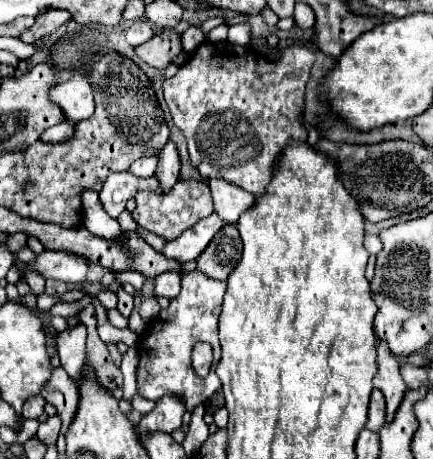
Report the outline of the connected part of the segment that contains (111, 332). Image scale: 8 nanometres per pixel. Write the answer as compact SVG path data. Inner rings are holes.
M92 296L92 304L96 306L96 316L98 316L98 334L100 334L100 340L102 340L104 344L110 344L110 342L114 342L114 344L124 342L124 344L132 346L132 344L134 344L134 340L136 340L136 338L134 338L134 334L132 334L128 328L118 330L118 328L110 326L110 324L106 322L106 308L98 304L96 296Z

